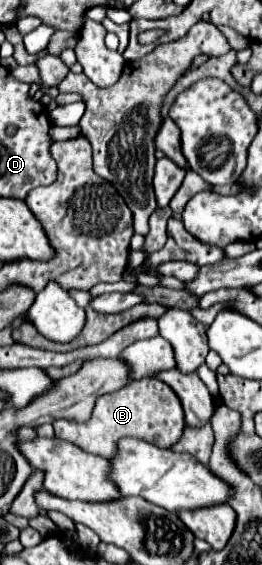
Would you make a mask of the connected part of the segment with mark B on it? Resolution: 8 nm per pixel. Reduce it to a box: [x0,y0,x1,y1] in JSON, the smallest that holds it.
[53,379,185,459]

